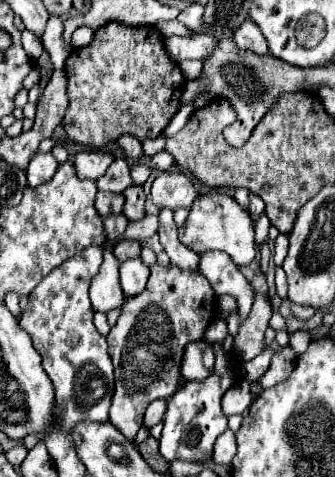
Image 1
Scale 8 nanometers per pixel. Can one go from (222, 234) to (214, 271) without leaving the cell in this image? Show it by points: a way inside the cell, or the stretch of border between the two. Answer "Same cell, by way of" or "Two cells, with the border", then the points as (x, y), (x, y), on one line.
Two cells, with the border (199, 254), (204, 253), (205, 251), (212, 250), (223, 252), (224, 254), (231, 256), (231, 259), (240, 268)

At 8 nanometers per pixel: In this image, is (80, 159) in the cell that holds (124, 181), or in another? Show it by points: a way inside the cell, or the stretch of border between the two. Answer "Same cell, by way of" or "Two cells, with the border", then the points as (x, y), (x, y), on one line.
Two cells, with the border (96, 182), (105, 174), (105, 171), (108, 171), (108, 168), (114, 163), (114, 159)

